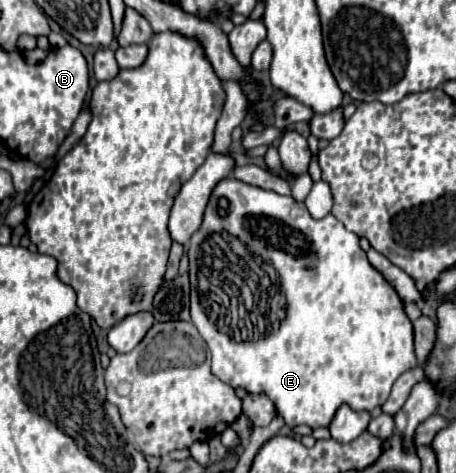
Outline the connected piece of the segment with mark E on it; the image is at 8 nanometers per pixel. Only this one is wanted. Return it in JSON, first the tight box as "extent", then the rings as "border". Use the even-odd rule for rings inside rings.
{"extent":[189,176,417,428],"border":[[[231,176],[223,178],[211,192],[205,216],[203,216],[203,224],[201,228],[191,236],[191,244],[189,244],[189,278],[191,278],[191,320],[197,326],[199,334],[203,336],[203,340],[207,342],[213,362],[211,362],[211,370],[213,374],[223,380],[225,384],[233,386],[233,388],[243,388],[247,392],[265,392],[275,408],[277,414],[285,420],[287,426],[299,426],[299,424],[307,424],[311,428],[319,428],[319,426],[329,426],[333,420],[335,410],[341,404],[349,404],[353,410],[367,410],[371,412],[375,406],[381,406],[391,392],[393,382],[407,370],[417,366],[417,358],[413,352],[413,328],[411,328],[411,320],[405,316],[403,312],[403,302],[397,296],[395,288],[385,280],[385,276],[381,272],[377,272],[365,252],[359,248],[359,236],[349,232],[333,214],[327,214],[321,220],[311,218],[311,214],[307,212],[305,204],[295,202],[291,196],[279,196],[271,190],[263,190],[259,186],[251,186],[245,184],[241,180],[235,180]],[[241,246],[245,246],[251,254],[259,256],[263,262],[271,264],[273,270],[277,272],[277,280],[279,280],[279,288],[281,294],[285,296],[285,318],[275,322],[275,314],[269,312],[269,302],[273,298],[269,298],[269,292],[265,296],[261,296],[259,300],[255,298],[255,286],[253,284],[245,284],[243,278],[235,278],[235,276],[245,276],[245,252],[241,250]]]}

